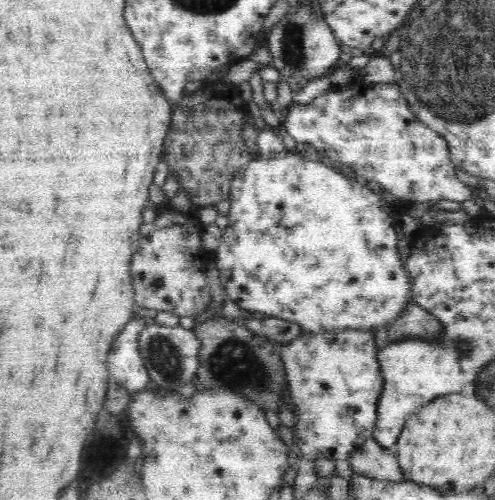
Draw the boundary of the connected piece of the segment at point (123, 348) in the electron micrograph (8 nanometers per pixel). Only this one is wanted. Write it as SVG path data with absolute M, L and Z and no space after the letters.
M143 318L129 320L124 332L113 343L113 349L117 351L111 351L107 357L109 373L115 377L117 383L131 393L145 389L150 380L136 339L136 334L145 329L146 321Z

